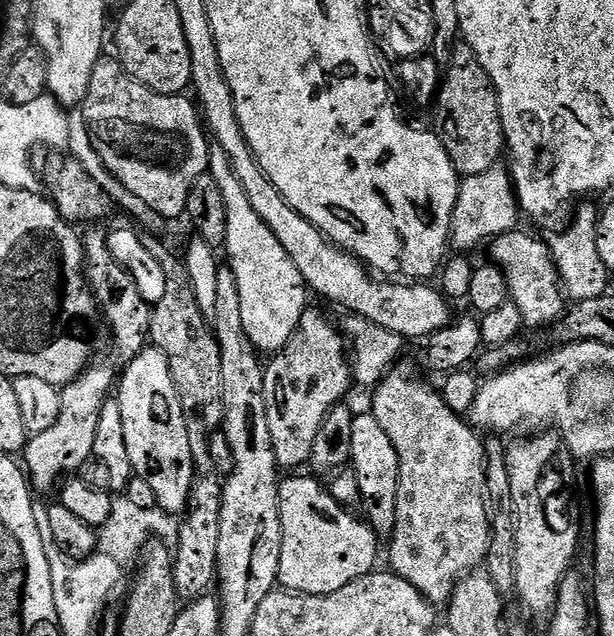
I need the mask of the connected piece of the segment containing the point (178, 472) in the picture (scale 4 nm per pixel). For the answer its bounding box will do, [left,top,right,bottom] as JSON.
[118,347,198,513]

